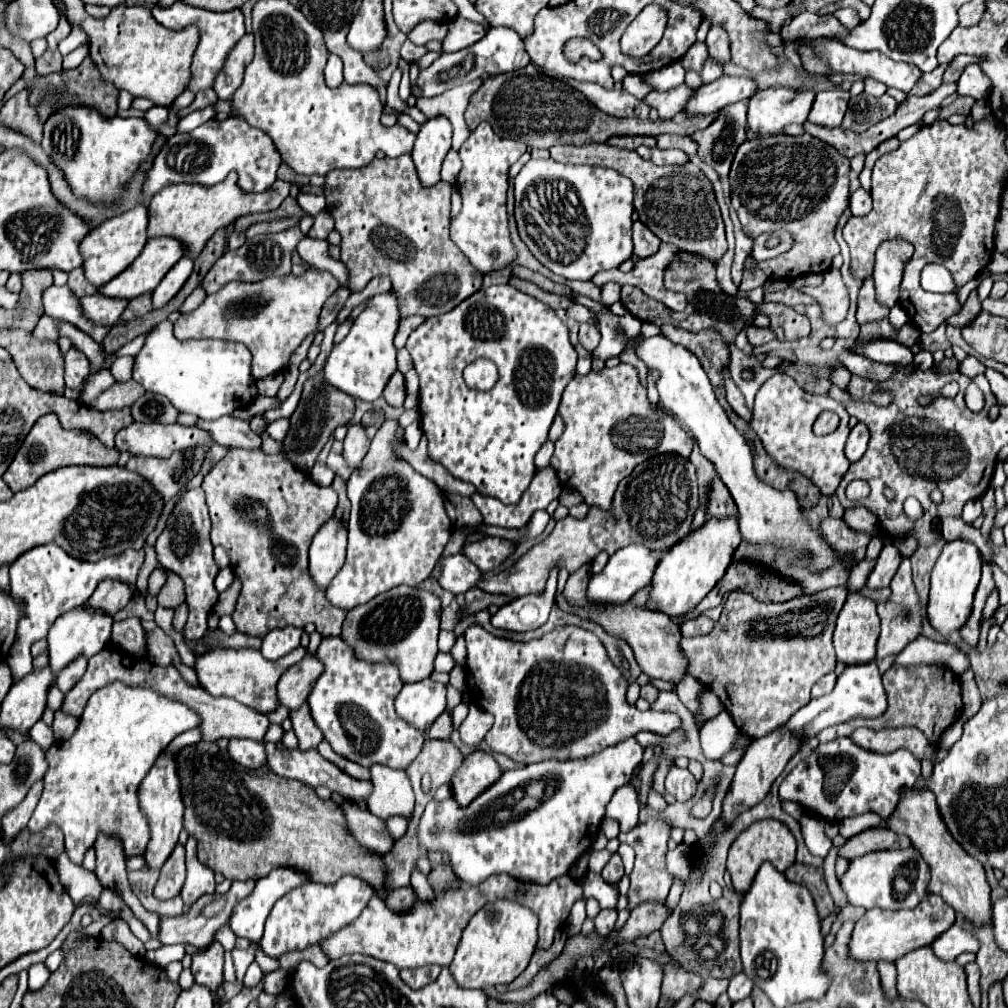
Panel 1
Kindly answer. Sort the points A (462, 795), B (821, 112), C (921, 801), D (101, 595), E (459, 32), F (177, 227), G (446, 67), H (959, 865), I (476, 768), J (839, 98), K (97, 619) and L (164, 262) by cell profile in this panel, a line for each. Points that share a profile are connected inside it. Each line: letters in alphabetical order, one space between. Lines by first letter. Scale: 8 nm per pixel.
A I
B J
C H
D
E
F
G
K
L

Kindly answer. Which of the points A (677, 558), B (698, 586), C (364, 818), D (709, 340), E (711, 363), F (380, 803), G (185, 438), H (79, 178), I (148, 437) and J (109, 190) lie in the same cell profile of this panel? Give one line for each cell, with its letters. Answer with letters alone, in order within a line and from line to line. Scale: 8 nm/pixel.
A B
C
D E
F
G I
H J

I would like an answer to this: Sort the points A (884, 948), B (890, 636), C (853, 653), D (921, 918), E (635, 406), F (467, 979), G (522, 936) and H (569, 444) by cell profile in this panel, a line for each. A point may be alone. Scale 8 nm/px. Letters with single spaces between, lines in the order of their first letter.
A D
B
C
E H
F G

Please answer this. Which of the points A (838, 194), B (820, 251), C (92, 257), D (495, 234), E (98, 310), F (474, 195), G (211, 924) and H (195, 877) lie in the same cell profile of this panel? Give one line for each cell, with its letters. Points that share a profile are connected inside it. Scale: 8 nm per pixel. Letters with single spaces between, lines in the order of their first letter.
A B
C
D F
E
G
H

